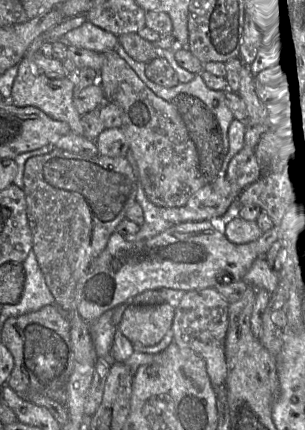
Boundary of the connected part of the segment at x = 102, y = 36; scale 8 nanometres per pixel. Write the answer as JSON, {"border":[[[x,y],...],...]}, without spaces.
{"border":[[[88,21],[67,32],[61,37],[60,42],[66,46],[75,46],[99,53],[116,50],[119,43],[116,35]]]}

